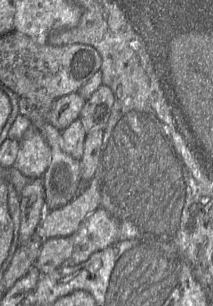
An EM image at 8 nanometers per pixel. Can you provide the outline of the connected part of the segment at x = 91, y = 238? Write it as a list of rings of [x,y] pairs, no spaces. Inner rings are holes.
[[[103,207],[97,208],[91,215],[89,215],[81,224],[78,231],[73,236],[73,252],[65,264],[81,264],[89,259],[89,257],[100,250],[103,250],[118,240],[120,230],[120,222],[114,218]]]

